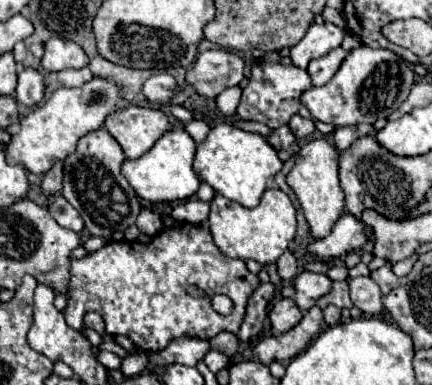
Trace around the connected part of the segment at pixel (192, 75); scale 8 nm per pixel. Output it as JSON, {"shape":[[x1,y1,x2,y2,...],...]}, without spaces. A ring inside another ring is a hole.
{"shape":[[226,48,200,52,188,70,188,84,196,86,200,96,216,98,222,90,238,86,244,78,244,60]]}

